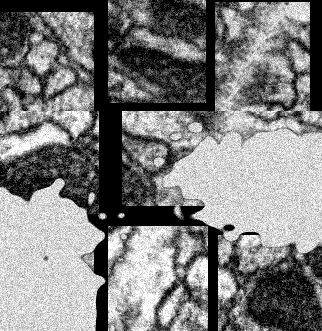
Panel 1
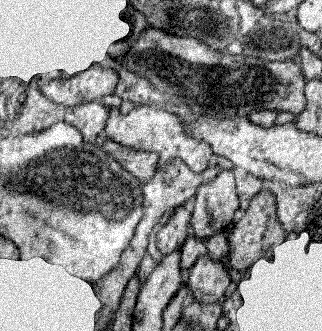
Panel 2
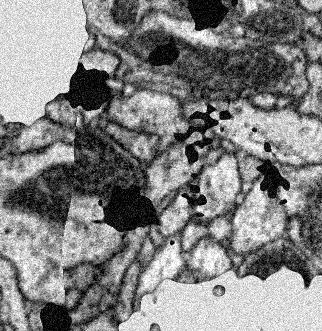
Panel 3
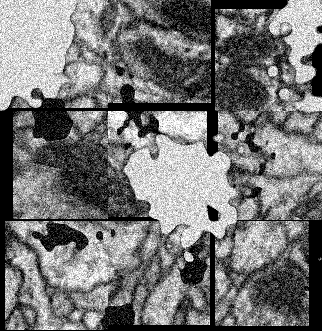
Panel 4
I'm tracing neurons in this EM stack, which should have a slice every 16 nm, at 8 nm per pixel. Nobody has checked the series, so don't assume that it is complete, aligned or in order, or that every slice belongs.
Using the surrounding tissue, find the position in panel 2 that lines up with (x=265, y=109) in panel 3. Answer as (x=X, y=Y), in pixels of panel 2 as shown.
(x=263, y=127)

